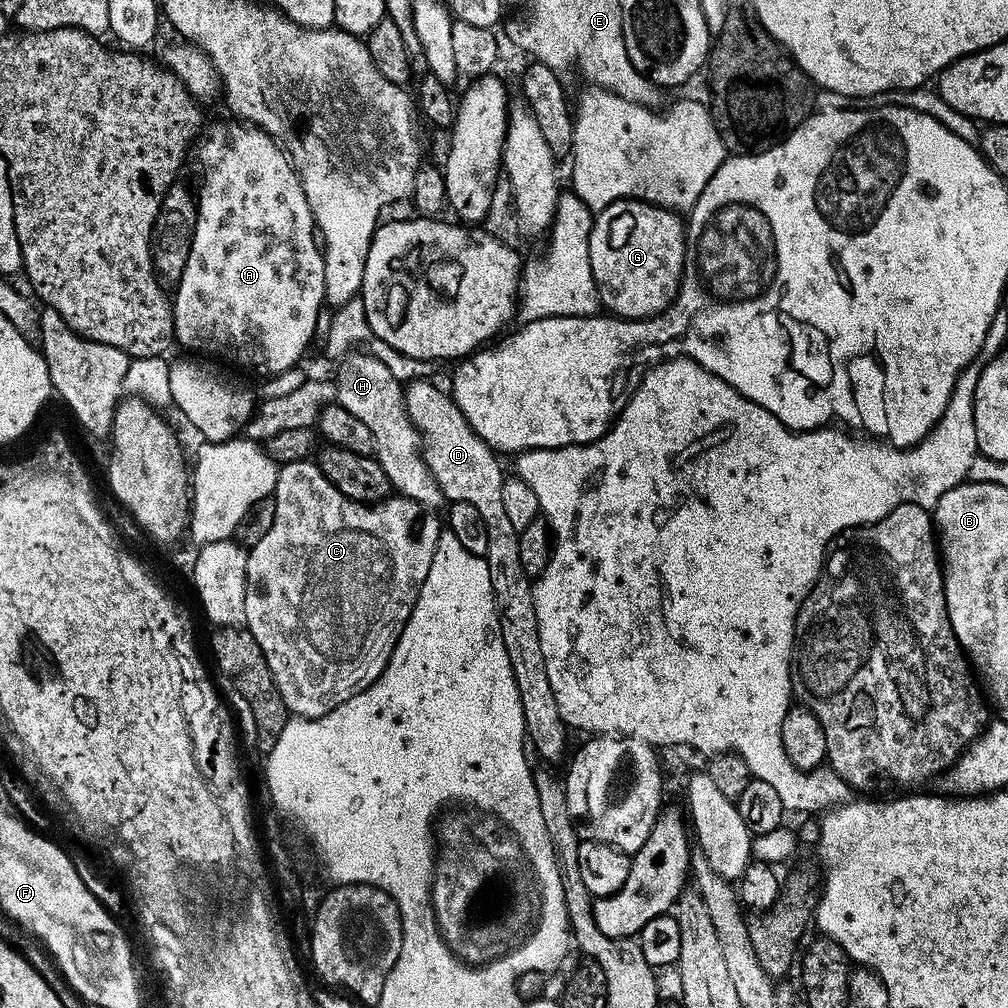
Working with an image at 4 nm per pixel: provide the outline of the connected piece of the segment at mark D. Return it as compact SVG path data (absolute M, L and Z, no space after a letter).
M429 379L409 381L404 391L404 405L411 421L421 433L421 456L427 468L434 474L445 499L451 503L456 501L474 504L486 524L488 548L484 555L487 568L490 570L491 588L494 590L496 608L499 610L502 642L506 646L506 654L510 657L510 670L514 670L514 682L518 686L518 698L524 715L524 731L527 739L536 747L536 752L544 760L560 760L564 756L564 747L568 744L570 729L565 724L558 710L558 702L554 702L554 690L550 690L550 678L546 675L546 662L542 658L542 638L538 638L537 612L533 606L533 585L525 574L522 562L519 561L519 532L514 530L506 509L503 508L502 486L506 479L497 453L469 425L461 408L451 395L432 384Z

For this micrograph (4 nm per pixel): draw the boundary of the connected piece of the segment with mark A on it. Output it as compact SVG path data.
M231 122L232 124L216 124L212 129L209 127L207 131L203 133L202 139L198 144L198 152L200 148L200 168L204 171L204 181L200 184L200 190L198 188L198 195L196 196L197 206L197 220L194 226L192 245L190 246L189 260L186 262L185 269L181 272L181 278L179 283L175 285L176 296L174 292L174 299L172 300L172 321L174 322L174 340L178 345L181 344L184 348L189 348L189 353L200 354L196 352L205 352L208 356L217 356L220 360L229 360L232 364L237 364L240 368L249 368L252 372L257 372L260 378L267 378L269 376L277 375L280 371L288 370L301 363L300 355L303 354L307 348L308 343L314 340L316 336L316 323L320 317L322 309L325 307L326 301L324 298L324 253L321 245L318 243L318 229L316 227L316 219L312 216L310 210L310 202L306 202L306 194L302 190L300 185L300 176L296 172L296 169L292 167L292 161L288 159L288 153L280 147L277 141L272 137L266 135L260 128L254 128L244 122Z

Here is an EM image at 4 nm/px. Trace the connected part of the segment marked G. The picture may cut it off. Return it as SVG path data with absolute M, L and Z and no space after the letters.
M620 199L597 211L589 232L589 266L599 303L611 315L625 320L660 315L680 293L685 243L685 221L671 208L644 200Z

